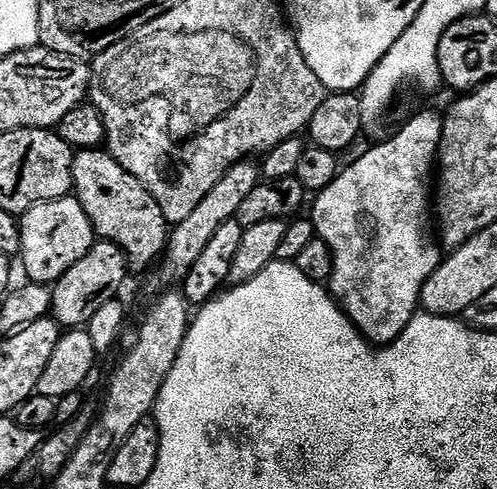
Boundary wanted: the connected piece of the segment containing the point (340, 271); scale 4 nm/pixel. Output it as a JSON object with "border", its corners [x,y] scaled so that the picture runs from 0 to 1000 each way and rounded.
{"border":[[[849,227],[843,235],[829,237],[779,292],[757,294],[746,309],[732,311],[706,342],[690,339],[678,362],[668,370],[668,378],[660,378],[650,391],[642,391],[630,401],[632,470],[638,487],[650,489],[660,501],[660,509],[668,509],[668,558],[664,560],[660,593],[680,618],[686,636],[704,650],[708,665],[716,665],[716,673],[728,683],[728,691],[753,706],[787,701],[797,689],[805,689],[805,681],[813,681],[819,665],[833,654],[835,644],[843,642],[849,593],[861,575],[861,566],[869,566],[869,558],[877,558],[877,550],[887,542],[893,528],[893,513],[883,491],[869,479],[869,399],[867,393],[865,399],[857,393],[857,364],[863,358],[867,364],[869,344],[881,323],[881,299],[889,286],[889,245],[891,237],[879,235],[873,227]]]}

